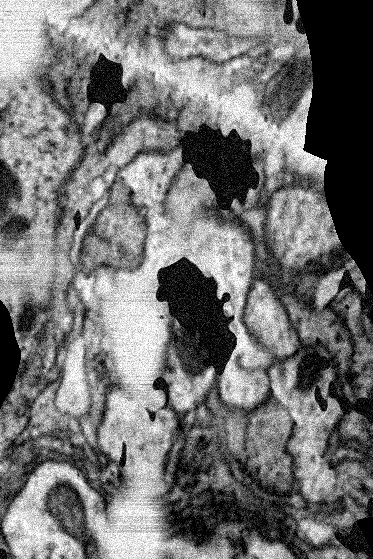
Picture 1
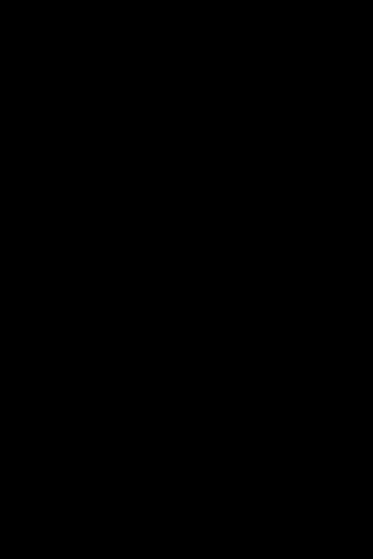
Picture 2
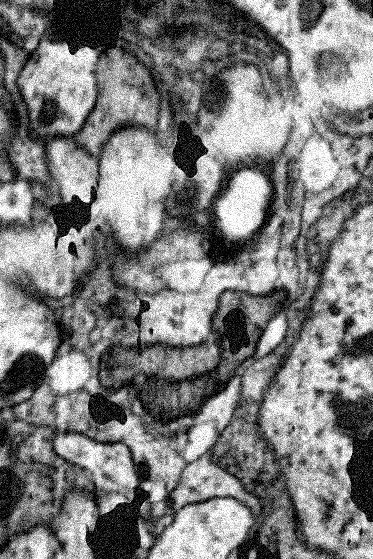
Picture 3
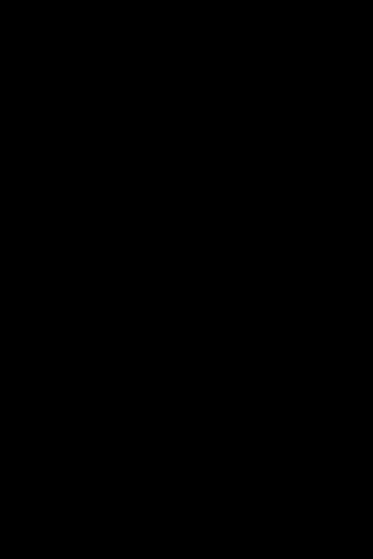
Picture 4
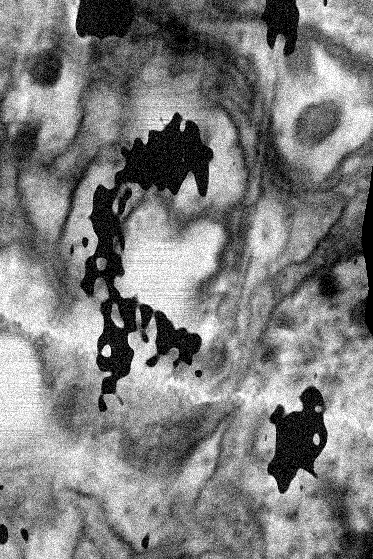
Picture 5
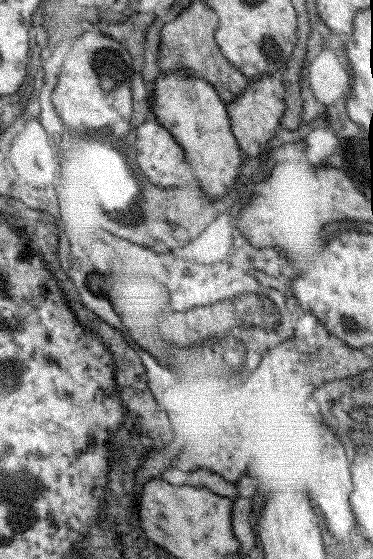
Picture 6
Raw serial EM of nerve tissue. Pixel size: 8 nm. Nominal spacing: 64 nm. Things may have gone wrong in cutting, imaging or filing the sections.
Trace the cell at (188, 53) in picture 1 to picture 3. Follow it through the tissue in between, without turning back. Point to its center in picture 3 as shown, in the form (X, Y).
(112, 467)

